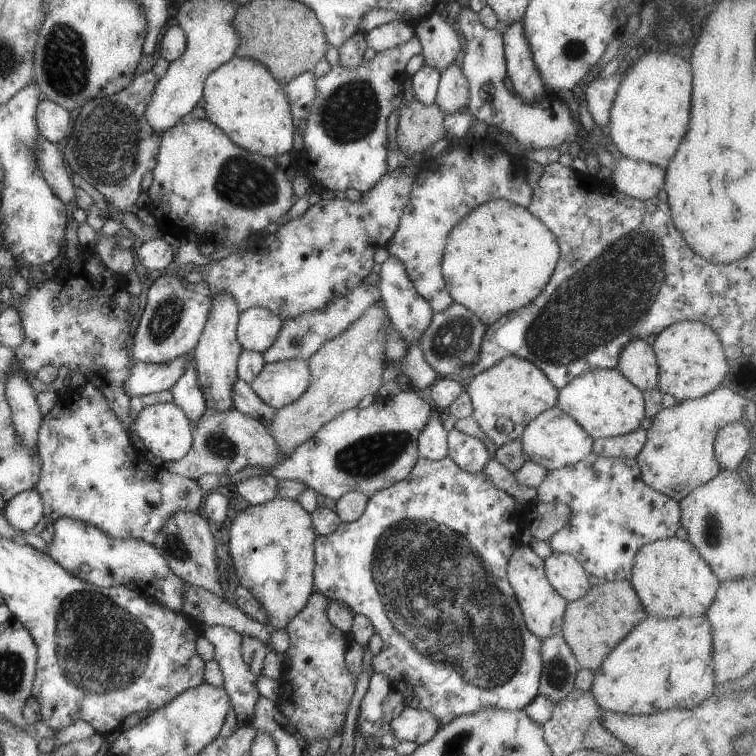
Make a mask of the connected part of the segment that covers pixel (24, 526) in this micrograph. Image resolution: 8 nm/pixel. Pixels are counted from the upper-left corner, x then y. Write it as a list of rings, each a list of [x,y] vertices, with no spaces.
[[[25,490],[14,496],[10,502],[5,502],[2,513],[10,526],[28,534],[45,515],[44,500],[38,490]]]

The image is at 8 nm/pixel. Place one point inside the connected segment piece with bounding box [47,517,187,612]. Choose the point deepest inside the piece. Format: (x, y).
(80, 548)

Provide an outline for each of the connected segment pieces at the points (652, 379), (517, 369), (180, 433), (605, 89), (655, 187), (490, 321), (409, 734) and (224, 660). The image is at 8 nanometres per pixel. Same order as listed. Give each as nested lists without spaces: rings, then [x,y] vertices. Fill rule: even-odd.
[[[632,339],[624,346],[617,369],[641,391],[658,389],[660,368],[657,356],[645,339]]]
[[[519,356],[504,357],[472,377],[465,387],[473,404],[473,417],[498,449],[521,438],[526,426],[538,414],[557,404],[559,394],[559,388],[548,380],[538,365]]]
[[[173,402],[156,403],[140,410],[133,427],[144,442],[146,452],[152,452],[164,462],[176,462],[188,454],[193,443],[190,420]]]
[[[614,72],[604,79],[593,80],[585,89],[585,100],[588,110],[598,127],[606,127],[609,124],[612,103],[616,96],[616,90],[624,78],[625,72]]]
[[[624,156],[616,161],[608,182],[631,198],[649,200],[664,189],[665,179],[664,168]]]
[[[493,199],[479,205],[451,230],[441,260],[441,271],[454,303],[462,303],[489,327],[541,294],[555,271],[560,248],[550,228],[526,207],[506,199]]]
[[[406,705],[401,714],[396,716],[389,725],[392,734],[399,742],[410,740],[410,742],[416,742],[416,744],[421,745],[428,742],[434,736],[434,733],[439,729],[440,722],[432,716],[432,712],[428,712],[428,710],[416,710]]]
[[[202,625],[201,636],[209,640],[215,648],[215,661],[220,665],[224,674],[224,688],[231,696],[239,711],[238,728],[251,722],[254,704],[258,700],[259,692],[257,689],[257,676],[252,674],[250,667],[245,663],[242,656],[243,635],[224,625]]]

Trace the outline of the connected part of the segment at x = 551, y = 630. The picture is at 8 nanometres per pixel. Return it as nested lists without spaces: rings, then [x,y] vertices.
[[[521,543],[507,564],[508,580],[520,604],[526,627],[538,638],[544,639],[562,633],[567,600],[552,588],[545,572],[545,559],[540,558],[530,545]]]

